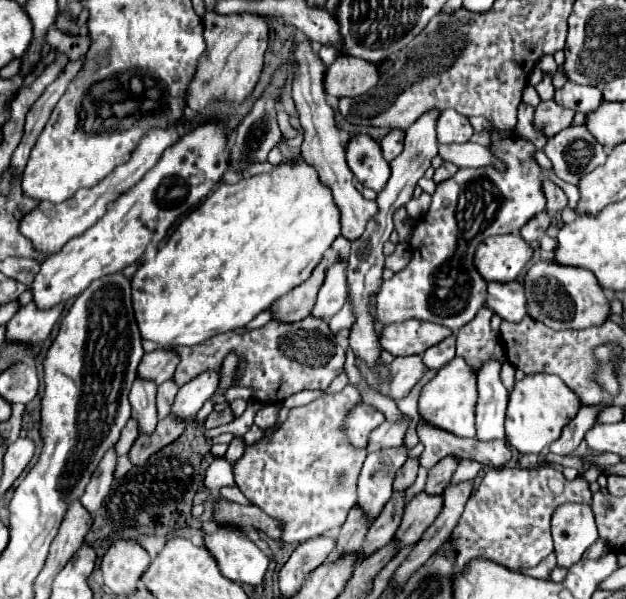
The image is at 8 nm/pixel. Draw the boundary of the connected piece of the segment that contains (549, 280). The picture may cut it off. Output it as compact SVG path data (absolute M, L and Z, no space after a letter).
M537 262L529 268L525 280L525 296L529 316L537 322L547 324L553 330L579 330L603 324L609 318L609 298L595 280L595 274L585 268L569 268L553 262Z

